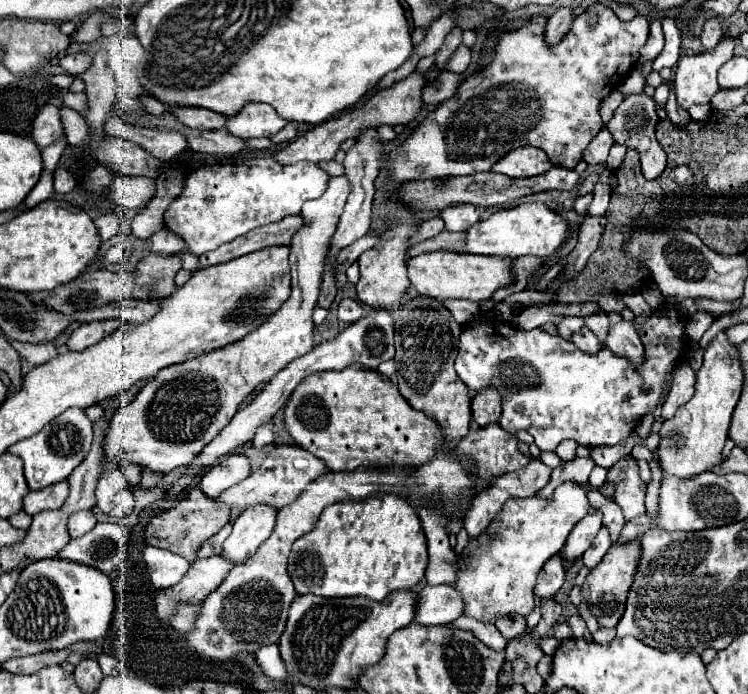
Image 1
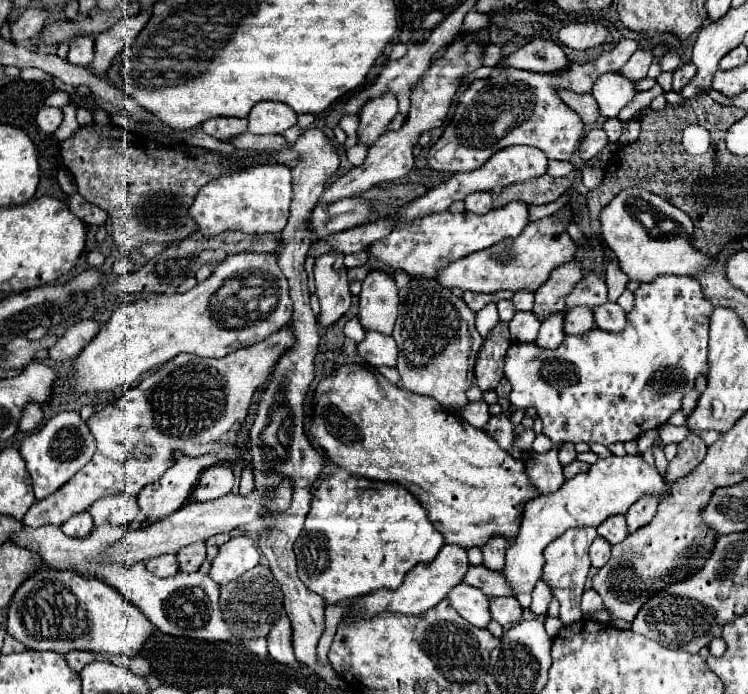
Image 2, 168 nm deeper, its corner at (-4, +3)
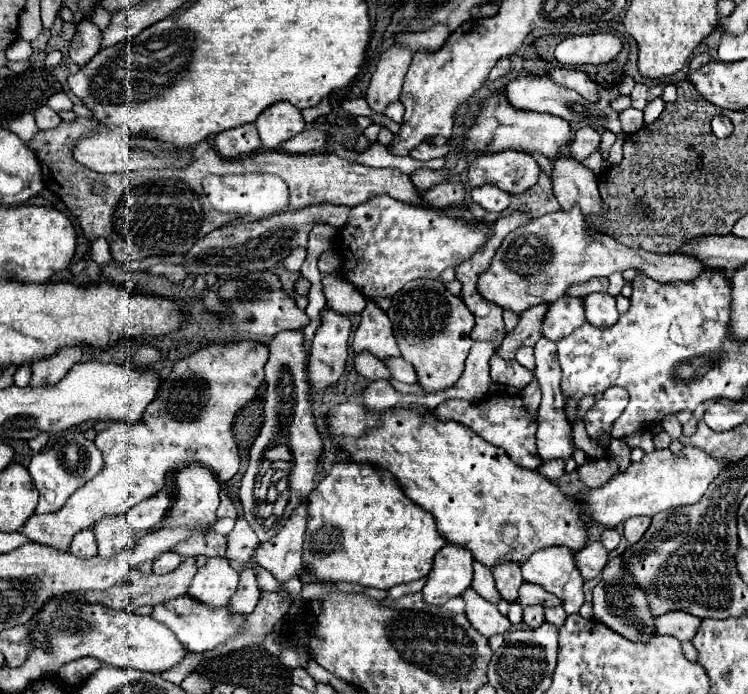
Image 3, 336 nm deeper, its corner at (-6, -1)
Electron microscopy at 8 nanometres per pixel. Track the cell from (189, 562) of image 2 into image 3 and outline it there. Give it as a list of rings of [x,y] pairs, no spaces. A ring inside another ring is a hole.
[[[184,557],[184,561],[178,565],[178,569],[174,569],[172,573],[168,573],[166,577],[156,577],[156,575],[150,575],[150,577],[140,577],[138,569],[130,569],[130,577],[124,585],[114,585],[112,589],[104,591],[104,593],[76,593],[80,599],[84,601],[92,601],[92,603],[102,603],[110,609],[122,609],[122,611],[132,611],[140,605],[156,605],[156,603],[162,603],[166,599],[172,599],[172,597],[178,597],[178,595],[186,595],[194,575],[196,575],[196,557]]]

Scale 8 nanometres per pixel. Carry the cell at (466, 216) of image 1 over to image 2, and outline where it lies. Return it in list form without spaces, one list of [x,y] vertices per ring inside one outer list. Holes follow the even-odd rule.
[[[470,193],[464,201],[466,201],[466,211],[484,215],[492,209],[494,199],[492,199],[492,193]]]

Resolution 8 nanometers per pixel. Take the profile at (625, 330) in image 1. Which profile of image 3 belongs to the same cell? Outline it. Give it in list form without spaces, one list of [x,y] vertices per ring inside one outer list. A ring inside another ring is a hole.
[[[592,293],[584,299],[586,309],[586,321],[592,325],[598,325],[600,329],[614,325],[618,321],[618,309],[616,301],[608,293]]]

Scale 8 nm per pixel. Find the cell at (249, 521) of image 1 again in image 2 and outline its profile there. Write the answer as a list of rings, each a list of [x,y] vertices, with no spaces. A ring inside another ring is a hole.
[[[238,535],[218,549],[218,555],[214,557],[208,575],[212,581],[216,581],[222,587],[230,581],[236,581],[248,569],[256,567],[258,561],[260,555],[256,541],[246,535]]]

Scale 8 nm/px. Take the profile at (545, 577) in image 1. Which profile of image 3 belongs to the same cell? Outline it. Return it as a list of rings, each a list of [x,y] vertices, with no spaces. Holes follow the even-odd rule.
[[[532,605],[528,609],[524,609],[524,623],[534,627],[540,627],[544,623],[544,607],[542,605]]]

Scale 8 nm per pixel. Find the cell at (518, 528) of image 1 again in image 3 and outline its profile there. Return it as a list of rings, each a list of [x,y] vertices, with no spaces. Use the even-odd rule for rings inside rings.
[[[686,445],[680,453],[672,453],[670,449],[646,453],[640,463],[630,463],[626,471],[614,473],[602,487],[584,489],[574,495],[574,501],[580,509],[580,521],[586,525],[616,527],[636,515],[654,517],[666,509],[692,505],[700,501],[712,477],[716,477],[716,473],[720,473],[720,469],[726,465],[728,461],[718,461],[692,445]]]

